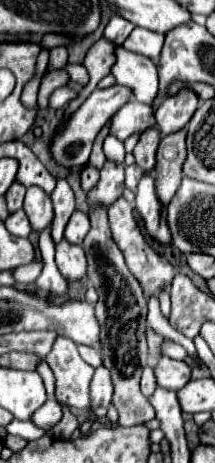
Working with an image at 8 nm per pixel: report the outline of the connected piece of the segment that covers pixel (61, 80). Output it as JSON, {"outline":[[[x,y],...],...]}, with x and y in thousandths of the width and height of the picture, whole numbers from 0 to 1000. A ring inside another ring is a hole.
{"outline":[[[302,149],[274,153],[219,153],[191,188],[181,188],[181,235],[219,235],[228,231],[228,210],[265,188],[293,188],[321,179],[321,158]]]}

